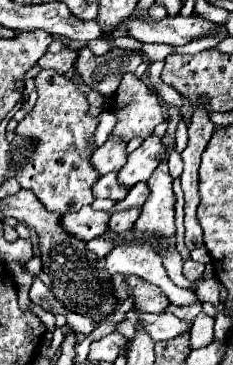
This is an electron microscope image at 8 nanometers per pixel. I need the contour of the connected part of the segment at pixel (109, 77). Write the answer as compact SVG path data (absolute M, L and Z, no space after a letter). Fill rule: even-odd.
M86 47L78 53L74 69L88 89L98 89L104 97L110 97L118 89L120 77L126 73L134 73L140 63L142 59L128 49L116 47L98 57Z

